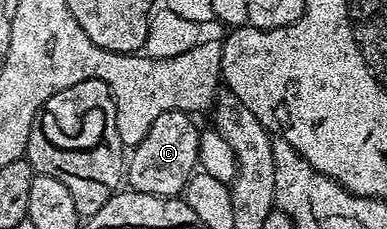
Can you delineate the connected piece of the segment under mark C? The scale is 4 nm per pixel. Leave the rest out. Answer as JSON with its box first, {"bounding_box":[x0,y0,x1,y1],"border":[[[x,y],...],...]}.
{"bounding_box":[125,110,199,198],"border":[[[185,110],[161,112],[153,120],[145,140],[130,151],[125,162],[125,182],[128,187],[149,196],[178,198],[184,193],[191,175],[197,170],[199,162],[199,130],[190,113]]]}

